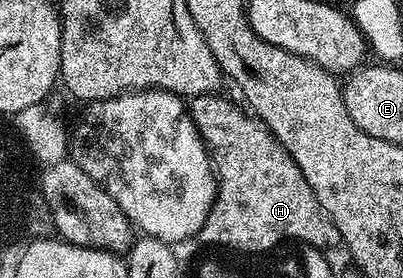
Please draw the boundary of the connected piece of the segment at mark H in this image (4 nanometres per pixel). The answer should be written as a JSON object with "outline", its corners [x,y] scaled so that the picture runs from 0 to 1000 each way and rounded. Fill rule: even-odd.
{"outline":[[[494,338],[464,378],[533,612],[529,741],[499,820],[494,867],[600,896],[608,910],[667,896],[705,853],[730,853],[799,903],[844,881],[846,849],[831,802],[799,759],[752,615],[742,615],[732,572],[687,511],[682,482],[625,403],[543,345]]]}

